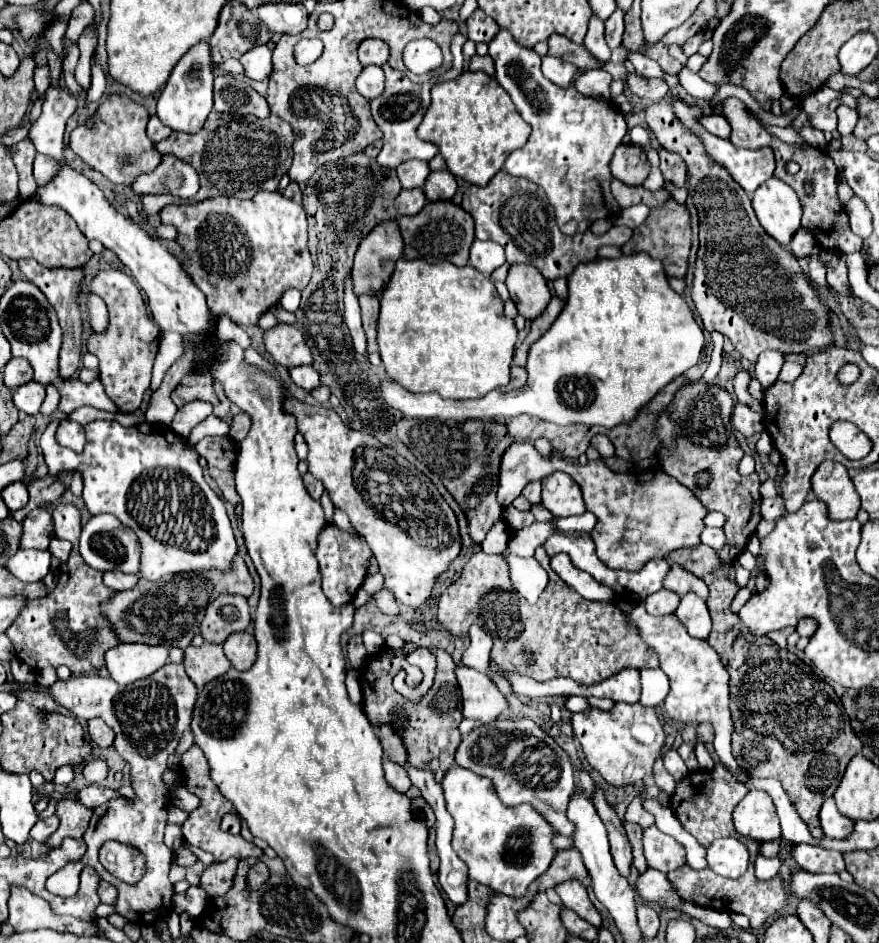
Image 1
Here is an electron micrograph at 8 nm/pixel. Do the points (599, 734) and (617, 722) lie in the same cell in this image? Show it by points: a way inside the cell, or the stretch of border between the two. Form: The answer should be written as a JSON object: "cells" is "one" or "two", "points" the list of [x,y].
{"cells":"one","points":[[606,726]]}

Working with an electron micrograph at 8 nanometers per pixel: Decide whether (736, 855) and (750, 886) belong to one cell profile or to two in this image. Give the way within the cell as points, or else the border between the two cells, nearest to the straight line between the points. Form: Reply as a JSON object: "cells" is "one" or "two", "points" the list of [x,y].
{"cells":"two","points":[[707,867],[713,869],[713,872],[723,874],[724,877],[733,880],[744,876],[749,865],[749,851],[739,838]]}

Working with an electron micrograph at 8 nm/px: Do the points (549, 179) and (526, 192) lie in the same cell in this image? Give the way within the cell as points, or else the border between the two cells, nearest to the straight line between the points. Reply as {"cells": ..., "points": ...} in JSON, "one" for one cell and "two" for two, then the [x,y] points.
{"cells":"two","points":[[503,170],[506,170],[508,175],[511,175],[513,178],[524,178],[539,185],[546,192],[548,201],[553,207]]}

